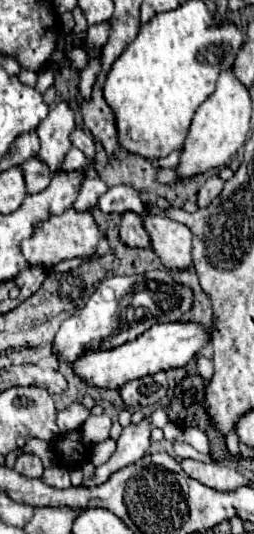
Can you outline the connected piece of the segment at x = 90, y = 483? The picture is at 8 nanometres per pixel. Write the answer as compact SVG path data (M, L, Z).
M146 415L146 419L140 425L130 423L122 431L118 447L112 453L112 457L104 465L96 467L94 475L82 481L82 487L98 487L98 483L106 483L106 479L110 479L114 471L142 459L148 447L150 447L150 417Z

